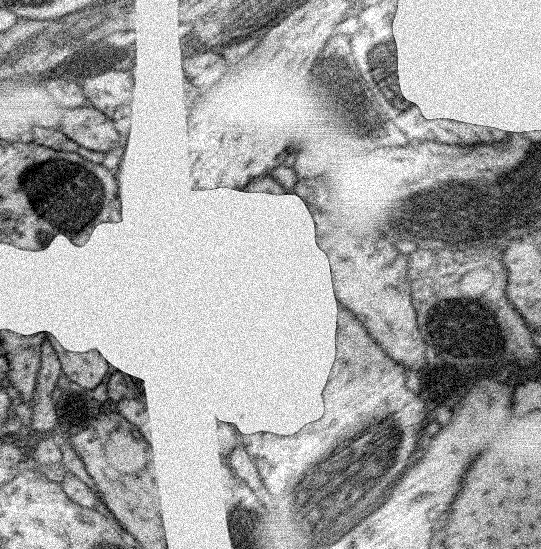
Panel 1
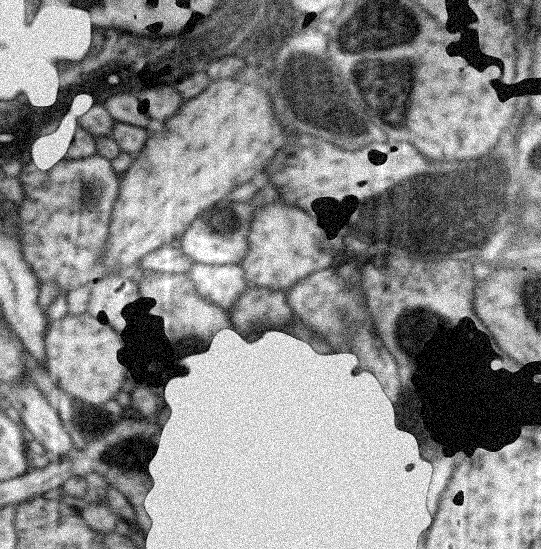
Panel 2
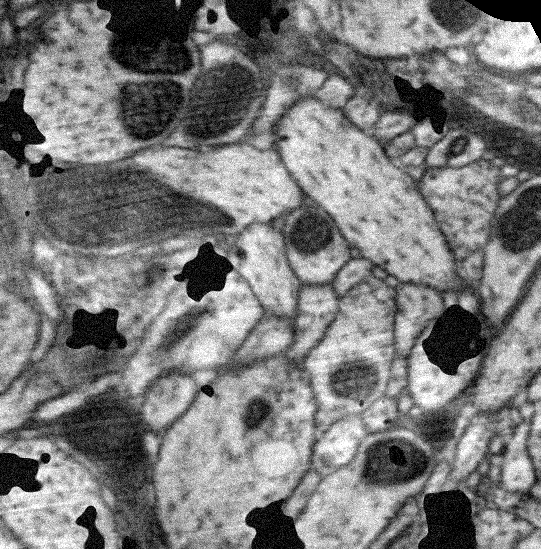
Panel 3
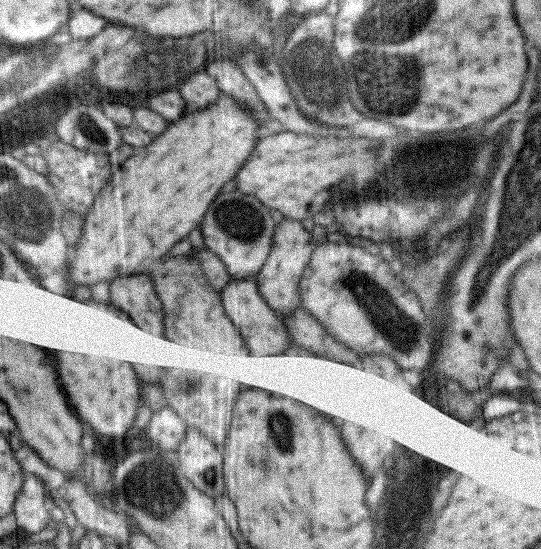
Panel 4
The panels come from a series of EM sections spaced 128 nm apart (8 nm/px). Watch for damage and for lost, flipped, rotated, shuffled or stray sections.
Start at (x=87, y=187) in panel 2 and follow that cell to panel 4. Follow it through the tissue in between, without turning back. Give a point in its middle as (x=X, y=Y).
(x=74, y=175)

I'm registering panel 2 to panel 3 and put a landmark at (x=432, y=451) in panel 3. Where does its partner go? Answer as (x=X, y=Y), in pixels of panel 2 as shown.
(x=102, y=448)

